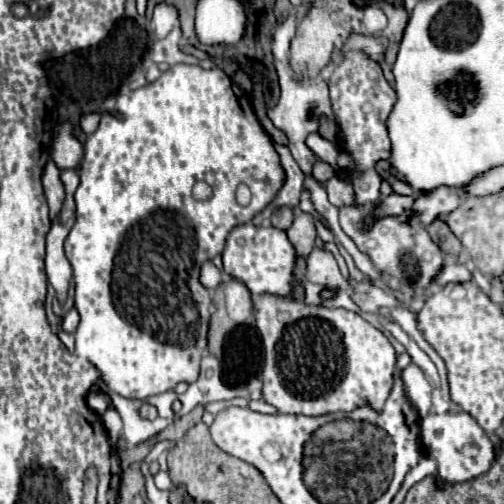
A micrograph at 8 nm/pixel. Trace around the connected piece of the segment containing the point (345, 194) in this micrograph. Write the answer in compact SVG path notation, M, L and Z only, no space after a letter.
M334 175L326 183L326 191L328 191L328 199L332 205L336 205L336 207L352 205L352 185L346 179Z

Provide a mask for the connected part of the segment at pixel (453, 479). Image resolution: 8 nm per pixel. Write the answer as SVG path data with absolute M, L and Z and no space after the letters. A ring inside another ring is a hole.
M430 413L420 421L420 441L438 463L438 477L444 483L464 483L486 473L494 461L494 445L486 431L468 413Z

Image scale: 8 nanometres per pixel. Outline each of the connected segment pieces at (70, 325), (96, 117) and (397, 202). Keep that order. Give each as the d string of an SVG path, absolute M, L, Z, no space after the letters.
M70 309L70 311L64 315L62 331L66 331L66 333L74 333L76 327L78 327L78 311L76 311L76 309Z
M86 113L86 115L80 115L80 127L84 133L92 133L96 131L100 123L100 113Z
M390 195L390 197L382 197L380 203L380 211L376 211L376 215L400 215L404 211L410 211L414 203L414 197L404 197L404 195Z

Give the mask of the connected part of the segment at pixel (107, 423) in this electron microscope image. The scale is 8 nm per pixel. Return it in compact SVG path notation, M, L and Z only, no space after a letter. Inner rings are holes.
M108 407L104 411L104 415L102 415L102 421L104 421L104 427L106 427L108 435L110 435L110 441L116 443L118 437L120 437L120 433L122 433L122 419L120 419L118 411L114 407Z

